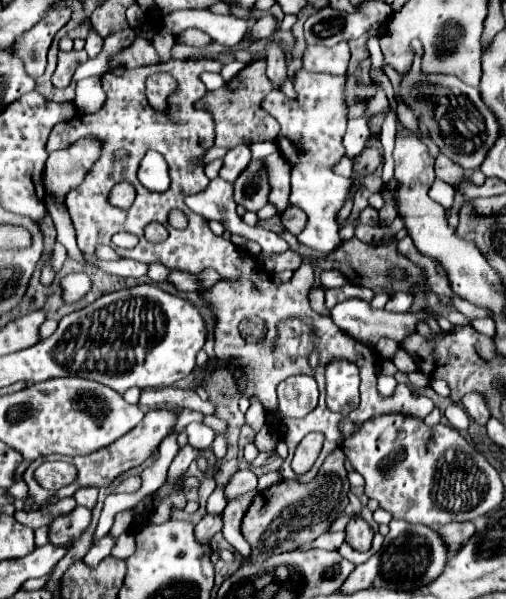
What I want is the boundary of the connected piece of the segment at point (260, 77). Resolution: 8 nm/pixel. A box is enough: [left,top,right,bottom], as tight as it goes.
[194,60,276,148]

